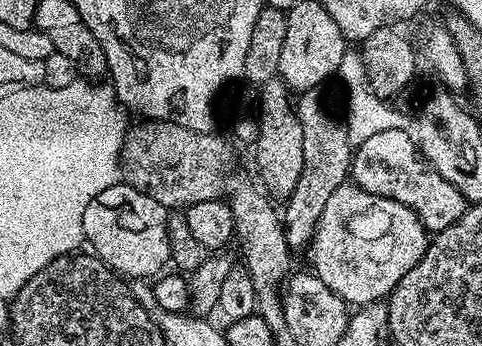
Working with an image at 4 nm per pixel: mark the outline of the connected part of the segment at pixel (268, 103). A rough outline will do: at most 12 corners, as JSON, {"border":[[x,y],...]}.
{"border":[[285,81],[258,92],[257,180],[272,201],[297,190],[301,122]]}

